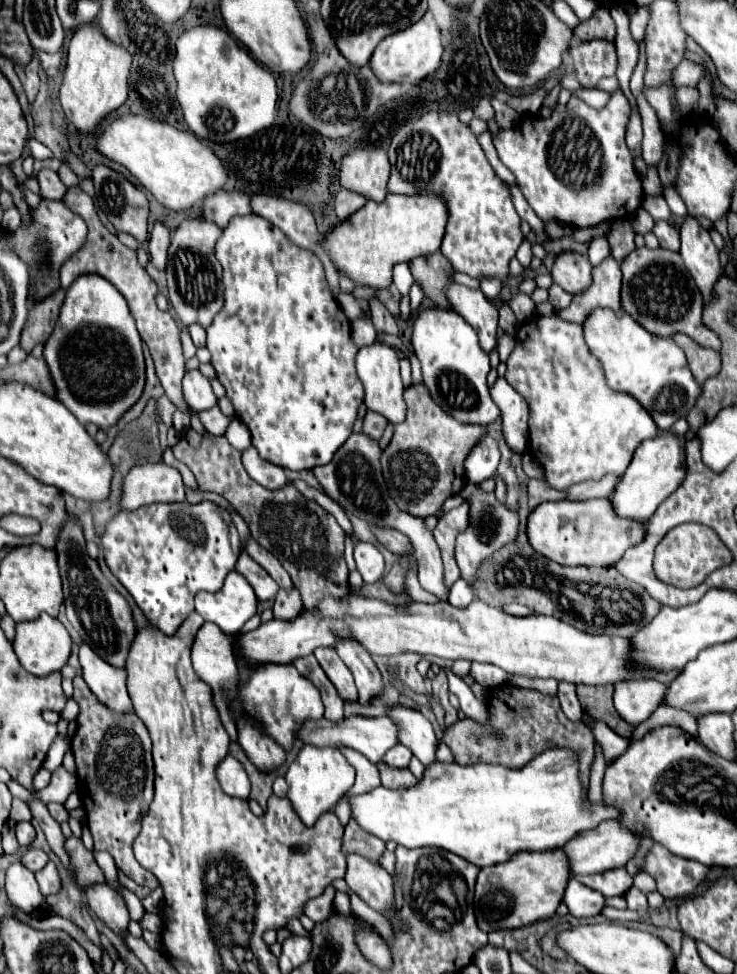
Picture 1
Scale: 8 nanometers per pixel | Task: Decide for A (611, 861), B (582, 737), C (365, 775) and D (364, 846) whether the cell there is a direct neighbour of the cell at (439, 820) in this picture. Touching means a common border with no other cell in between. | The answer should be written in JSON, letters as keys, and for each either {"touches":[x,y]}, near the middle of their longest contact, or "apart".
{"A":{"touches":[587,830]},"B":{"touches":[530,760]},"C":{"touches":[364,793]},"D":{"touches":[366,830]}}

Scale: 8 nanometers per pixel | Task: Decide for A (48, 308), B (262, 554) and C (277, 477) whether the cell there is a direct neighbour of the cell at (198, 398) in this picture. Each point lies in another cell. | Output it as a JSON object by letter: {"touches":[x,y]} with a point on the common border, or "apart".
{"A":"apart","B":"apart","C":"apart"}

